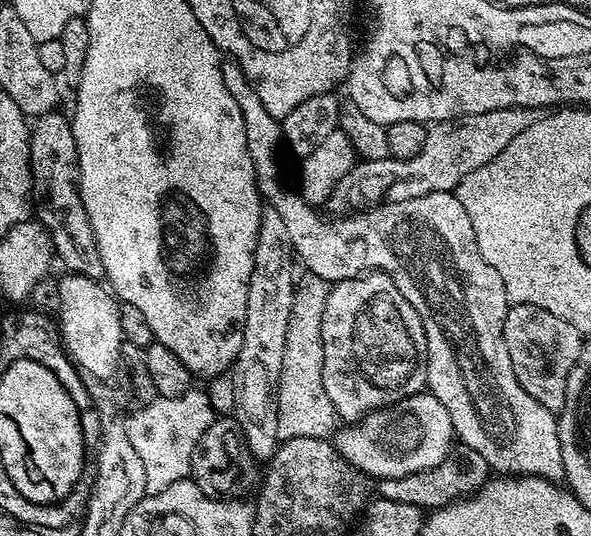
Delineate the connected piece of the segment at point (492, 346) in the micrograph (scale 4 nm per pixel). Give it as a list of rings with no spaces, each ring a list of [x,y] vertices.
[[[234,61],[223,64],[225,89],[237,101],[241,109],[241,121],[245,121],[245,145],[253,161],[255,183],[262,198],[270,210],[281,213],[289,229],[289,241],[295,250],[295,258],[307,266],[312,275],[321,277],[328,285],[334,285],[357,277],[361,273],[382,271],[401,289],[401,297],[413,305],[421,325],[425,329],[427,342],[427,386],[426,390],[449,409],[451,424],[455,430],[455,439],[469,445],[476,453],[485,457],[492,472],[504,475],[536,475],[542,479],[559,481],[563,479],[563,462],[561,461],[561,441],[559,440],[559,421],[556,412],[545,409],[541,401],[533,401],[517,381],[513,373],[513,361],[509,361],[509,349],[505,349],[503,326],[507,316],[507,294],[505,285],[501,285],[501,273],[481,257],[477,249],[477,237],[454,191],[425,193],[425,197],[409,197],[409,201],[380,203],[369,211],[348,213],[342,217],[318,215],[316,208],[306,203],[298,190],[282,187],[279,184],[279,145],[284,142],[280,120],[268,113],[261,105],[261,97],[245,77],[241,65]]]

